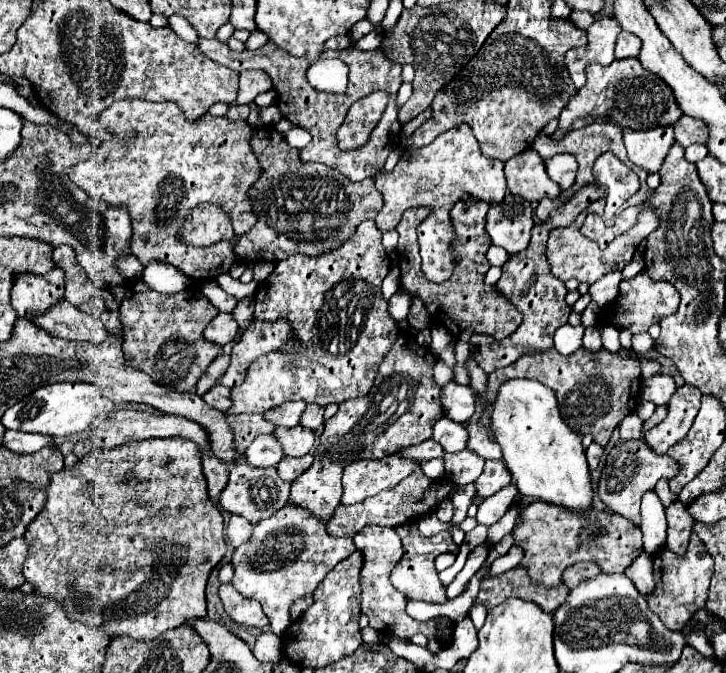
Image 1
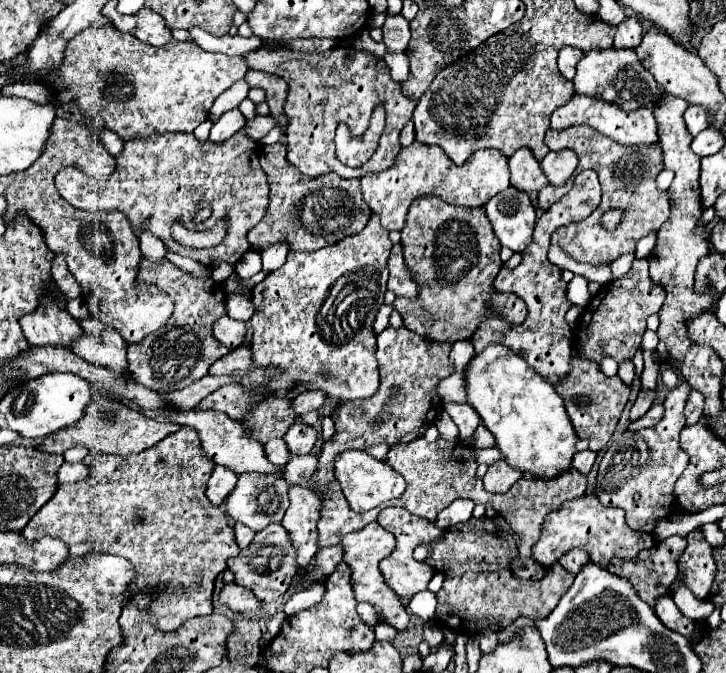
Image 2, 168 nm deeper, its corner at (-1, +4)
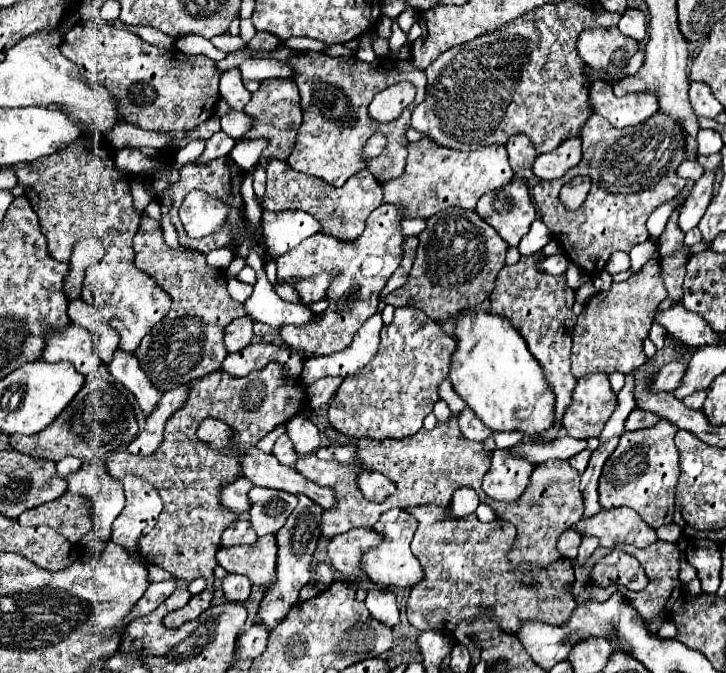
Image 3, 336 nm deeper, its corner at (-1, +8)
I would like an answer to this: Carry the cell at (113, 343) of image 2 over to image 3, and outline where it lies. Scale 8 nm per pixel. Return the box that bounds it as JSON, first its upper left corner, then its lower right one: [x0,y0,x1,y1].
[108,349,162,415]

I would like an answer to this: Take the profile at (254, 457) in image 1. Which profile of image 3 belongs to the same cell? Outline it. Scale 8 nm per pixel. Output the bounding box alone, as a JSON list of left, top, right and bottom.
[272,433,298,465]

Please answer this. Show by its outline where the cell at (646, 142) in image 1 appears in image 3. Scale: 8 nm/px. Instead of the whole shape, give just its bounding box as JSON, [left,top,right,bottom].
[588,81,658,129]

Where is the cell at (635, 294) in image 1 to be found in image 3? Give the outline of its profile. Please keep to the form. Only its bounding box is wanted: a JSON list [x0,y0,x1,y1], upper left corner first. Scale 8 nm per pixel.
[572,257,666,379]

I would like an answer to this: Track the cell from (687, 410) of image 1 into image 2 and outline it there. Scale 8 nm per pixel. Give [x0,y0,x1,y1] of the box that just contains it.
[684,389,704,425]

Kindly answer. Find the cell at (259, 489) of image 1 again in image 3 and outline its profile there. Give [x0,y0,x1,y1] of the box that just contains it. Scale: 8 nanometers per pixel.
[248,487,298,537]

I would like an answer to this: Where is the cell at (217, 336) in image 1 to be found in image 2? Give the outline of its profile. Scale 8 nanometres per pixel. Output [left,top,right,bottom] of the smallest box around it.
[214,315,246,349]

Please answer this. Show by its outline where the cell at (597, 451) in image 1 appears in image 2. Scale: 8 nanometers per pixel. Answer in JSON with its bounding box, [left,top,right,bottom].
[572,449,596,475]

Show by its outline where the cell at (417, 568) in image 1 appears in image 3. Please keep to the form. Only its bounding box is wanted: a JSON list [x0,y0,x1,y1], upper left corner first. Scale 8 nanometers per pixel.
[364,509,424,589]

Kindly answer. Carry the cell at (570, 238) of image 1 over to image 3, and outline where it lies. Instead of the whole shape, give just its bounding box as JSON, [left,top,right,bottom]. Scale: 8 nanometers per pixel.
[532,113,686,273]

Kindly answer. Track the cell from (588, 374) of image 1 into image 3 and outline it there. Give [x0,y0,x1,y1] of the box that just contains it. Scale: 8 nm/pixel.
[562,373,616,439]

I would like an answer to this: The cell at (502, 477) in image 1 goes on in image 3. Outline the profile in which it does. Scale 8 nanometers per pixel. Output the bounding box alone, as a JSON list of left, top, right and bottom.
[482,449,534,501]

